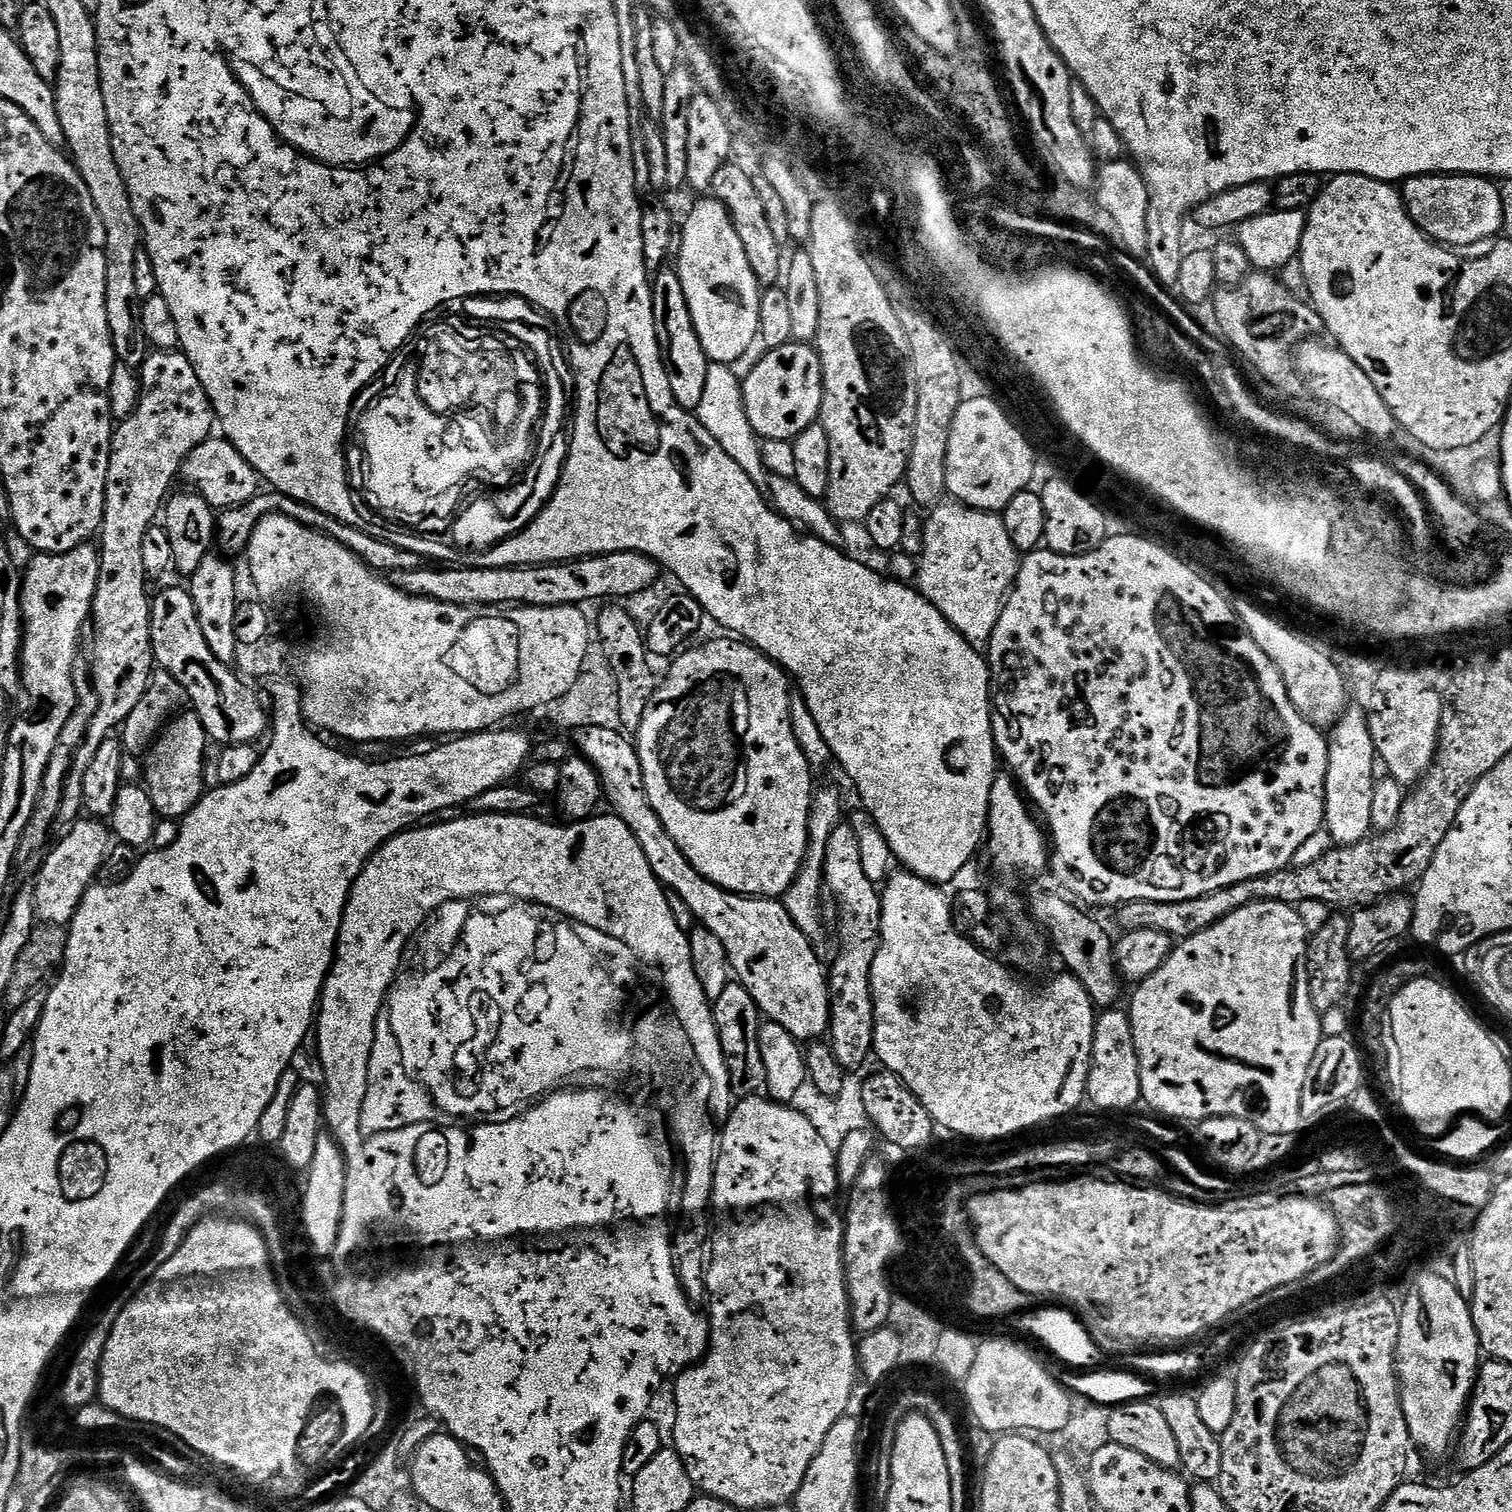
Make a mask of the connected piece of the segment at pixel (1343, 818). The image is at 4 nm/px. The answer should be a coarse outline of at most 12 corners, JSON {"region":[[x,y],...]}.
{"region":[[1367,711],[1327,737],[1324,828],[1294,854],[1318,862],[1373,835],[1378,757]]}

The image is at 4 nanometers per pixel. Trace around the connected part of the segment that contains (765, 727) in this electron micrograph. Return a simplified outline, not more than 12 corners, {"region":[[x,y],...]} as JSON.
{"region":[[681,651],[638,733],[650,806],[739,896],[780,898],[814,787],[790,680]]}

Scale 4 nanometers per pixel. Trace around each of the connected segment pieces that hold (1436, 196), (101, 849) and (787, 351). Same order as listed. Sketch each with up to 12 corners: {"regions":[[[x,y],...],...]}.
{"regions":[[[1412,176],[1410,218],[1453,250],[1501,235],[1483,176]],[[80,818],[34,887],[36,915],[71,924],[114,845],[103,819]],[[793,340],[742,380],[760,438],[787,443],[819,419],[821,358]]]}

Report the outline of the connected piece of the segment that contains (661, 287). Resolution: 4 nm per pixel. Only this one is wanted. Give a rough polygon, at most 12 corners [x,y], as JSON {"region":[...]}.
{"region":[[680,275],[651,283],[655,328],[675,401],[694,412],[710,361]]}

